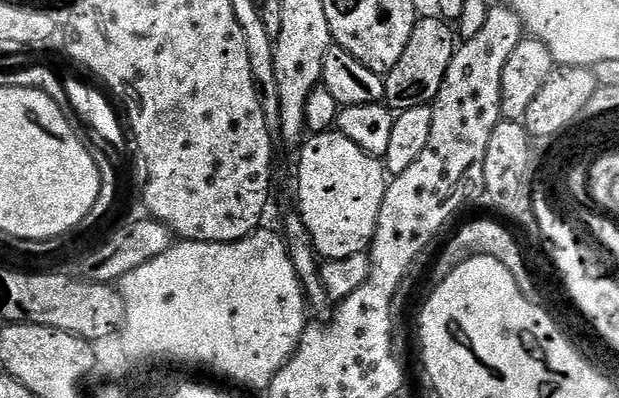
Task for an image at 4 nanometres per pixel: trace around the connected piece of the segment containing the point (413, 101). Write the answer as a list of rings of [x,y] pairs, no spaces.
[[[419,18],[412,28],[412,37],[408,40],[408,48],[404,48],[404,56],[384,76],[386,79],[386,96],[384,102],[390,110],[401,112],[408,108],[420,108],[433,103],[440,92],[440,84],[444,84],[444,76],[448,73],[448,64],[452,64],[456,49],[456,30],[447,19]]]

